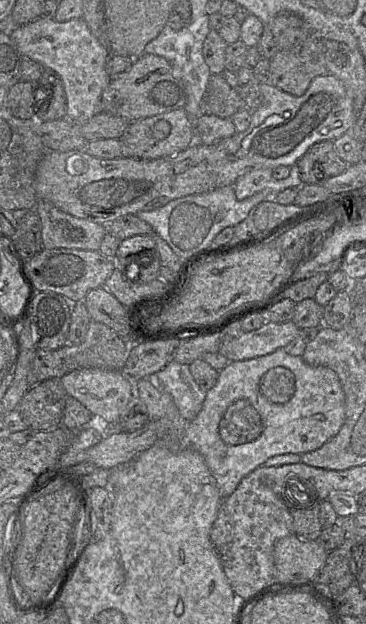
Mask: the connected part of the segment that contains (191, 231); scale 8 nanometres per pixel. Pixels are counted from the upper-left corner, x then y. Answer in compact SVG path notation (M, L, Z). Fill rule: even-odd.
M294 164L290 167L287 178L271 179L262 191L244 200L238 200L234 186L228 185L209 192L174 199L157 209L138 212L136 216L148 223L153 228L154 233L171 247L180 260L184 260L201 248L211 245L216 235L224 228L235 227L243 221L259 203L265 200L273 200L275 195L287 188L300 188L302 185L299 167Z

